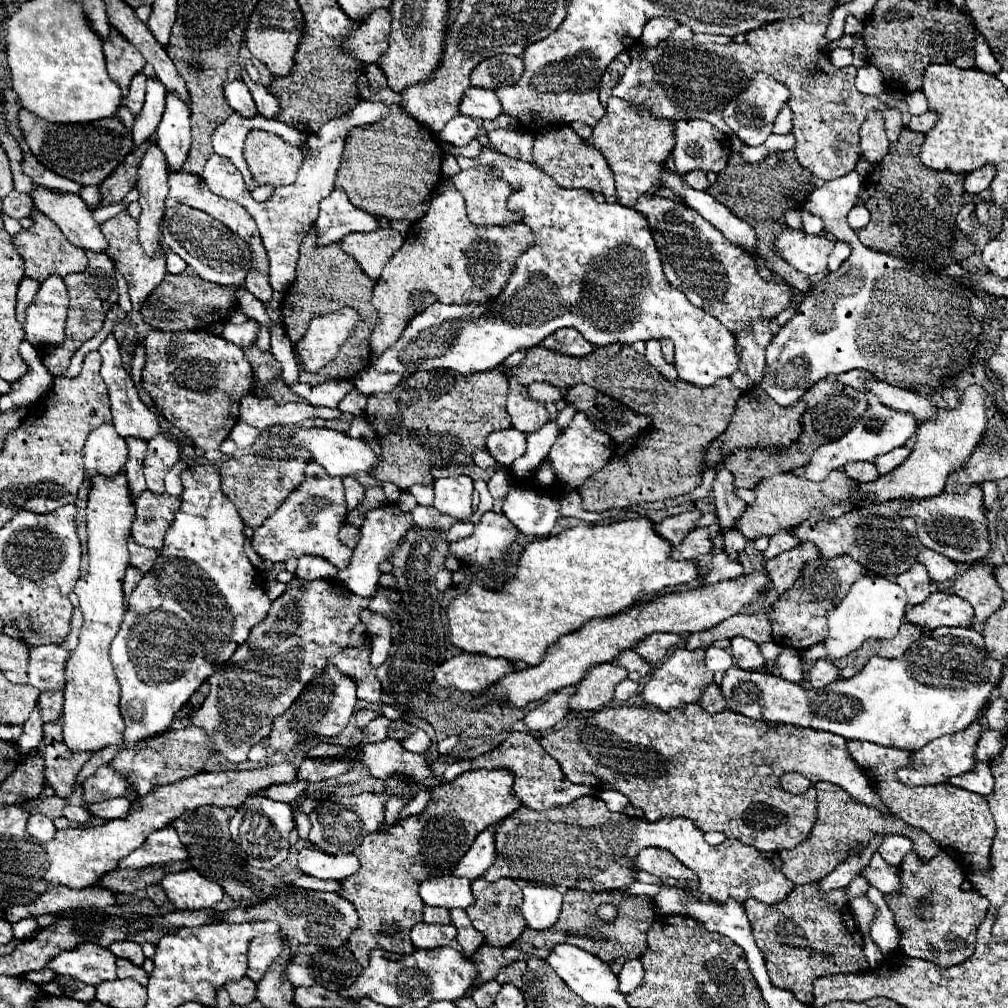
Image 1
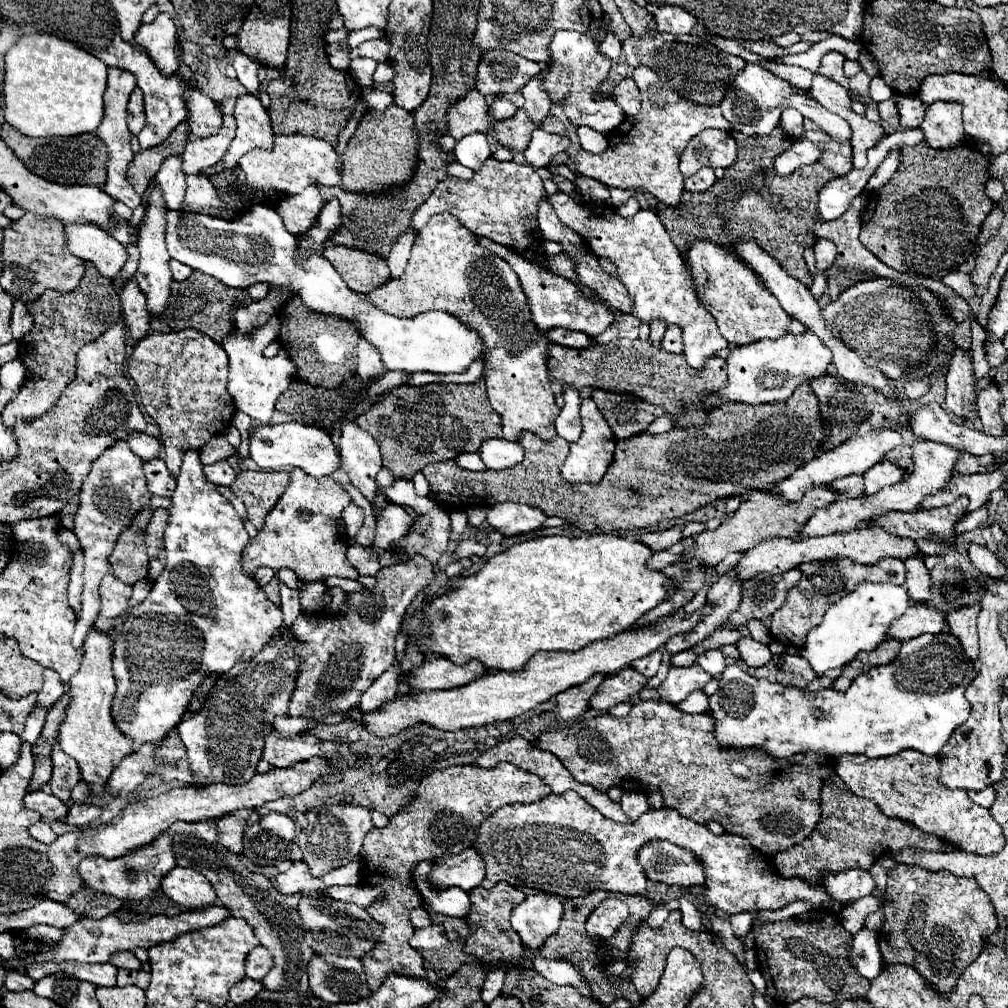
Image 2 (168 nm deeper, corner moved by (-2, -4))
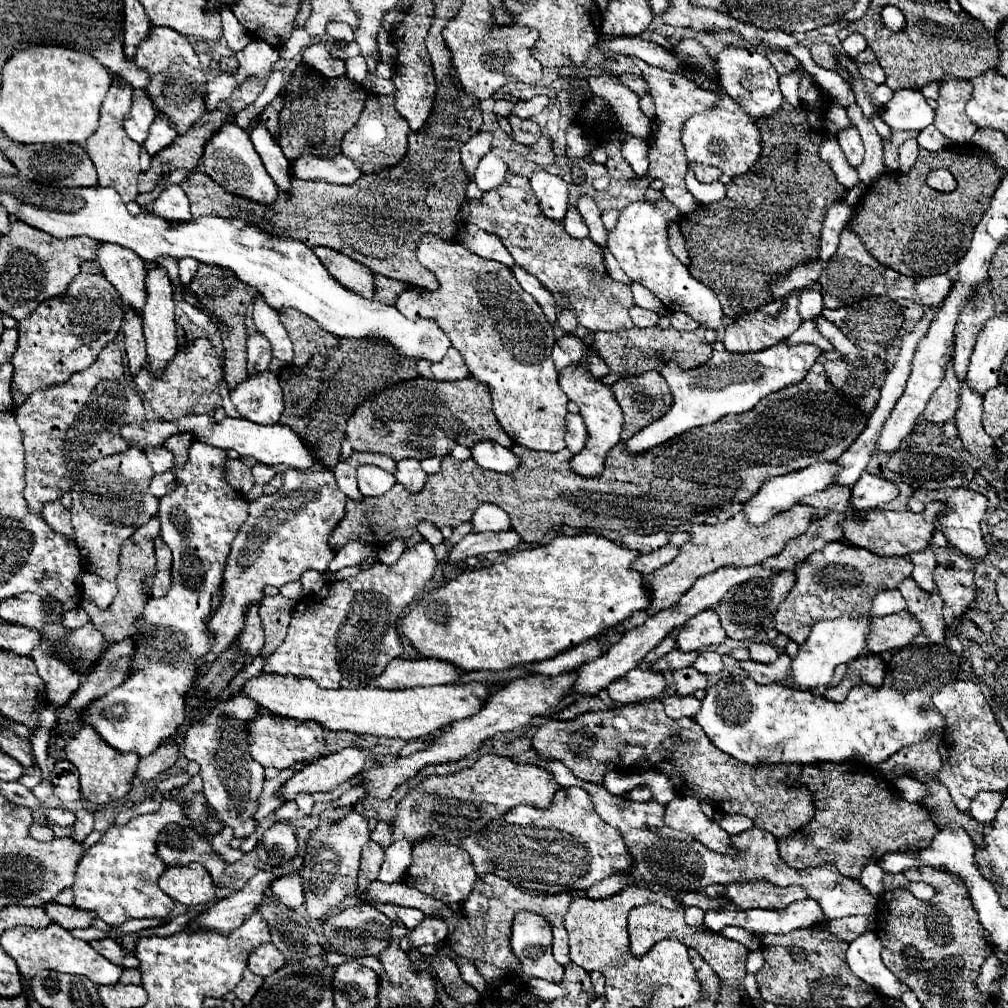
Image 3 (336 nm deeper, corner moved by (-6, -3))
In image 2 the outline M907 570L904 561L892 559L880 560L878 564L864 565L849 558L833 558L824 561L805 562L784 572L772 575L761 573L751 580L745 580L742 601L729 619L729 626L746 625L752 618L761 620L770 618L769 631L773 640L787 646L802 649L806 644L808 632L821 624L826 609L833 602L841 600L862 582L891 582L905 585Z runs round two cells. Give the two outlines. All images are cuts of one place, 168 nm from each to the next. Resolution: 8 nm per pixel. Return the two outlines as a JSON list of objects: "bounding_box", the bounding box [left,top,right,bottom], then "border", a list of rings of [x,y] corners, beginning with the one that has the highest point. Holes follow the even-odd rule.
[{"bounding_box":[769,558,907,649],"border":[[[833,558],[824,561],[805,562],[799,564],[800,581],[790,590],[786,601],[770,618],[769,631],[773,640],[787,646],[802,649],[806,644],[808,632],[821,624],[826,609],[833,602],[841,600],[852,592],[857,584],[862,582],[891,582],[905,585],[907,570],[904,561],[892,559],[880,560],[878,564],[864,565],[849,560],[849,558]]]},{"bounding_box":[728,566,800,627],"border":[[[796,566],[784,574],[761,573],[751,580],[745,580],[740,607],[732,613],[728,625],[740,627],[752,618],[771,618],[784,604],[788,593],[798,584],[800,577],[799,566]]]}]

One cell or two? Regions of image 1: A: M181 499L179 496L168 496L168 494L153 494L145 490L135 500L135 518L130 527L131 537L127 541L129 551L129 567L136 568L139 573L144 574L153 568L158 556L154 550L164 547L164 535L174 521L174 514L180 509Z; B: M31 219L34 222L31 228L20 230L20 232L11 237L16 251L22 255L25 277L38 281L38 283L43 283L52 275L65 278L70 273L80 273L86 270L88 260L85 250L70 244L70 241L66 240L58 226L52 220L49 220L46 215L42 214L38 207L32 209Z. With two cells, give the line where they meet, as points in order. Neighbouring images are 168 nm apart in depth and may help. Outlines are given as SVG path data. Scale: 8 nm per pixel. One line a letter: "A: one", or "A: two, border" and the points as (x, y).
A: two, border (130, 538), (135, 543), (154, 549)
B: one

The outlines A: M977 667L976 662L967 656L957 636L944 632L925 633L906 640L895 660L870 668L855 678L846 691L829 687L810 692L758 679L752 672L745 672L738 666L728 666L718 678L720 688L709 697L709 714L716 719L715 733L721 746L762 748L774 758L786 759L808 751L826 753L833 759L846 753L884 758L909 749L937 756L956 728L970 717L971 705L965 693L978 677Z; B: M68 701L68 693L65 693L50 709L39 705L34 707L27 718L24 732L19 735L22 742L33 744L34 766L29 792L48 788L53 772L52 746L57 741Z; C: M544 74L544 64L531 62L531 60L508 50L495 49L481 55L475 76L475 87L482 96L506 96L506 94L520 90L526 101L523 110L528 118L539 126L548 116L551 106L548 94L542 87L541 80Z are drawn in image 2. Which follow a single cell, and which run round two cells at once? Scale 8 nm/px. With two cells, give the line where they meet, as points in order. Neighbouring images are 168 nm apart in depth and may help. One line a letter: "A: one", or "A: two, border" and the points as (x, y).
A: one
B: two, border (49, 709), (46, 712), (47, 716), (41, 732), (34, 744)
C: two, border (544, 70), (534, 75), (521, 90)

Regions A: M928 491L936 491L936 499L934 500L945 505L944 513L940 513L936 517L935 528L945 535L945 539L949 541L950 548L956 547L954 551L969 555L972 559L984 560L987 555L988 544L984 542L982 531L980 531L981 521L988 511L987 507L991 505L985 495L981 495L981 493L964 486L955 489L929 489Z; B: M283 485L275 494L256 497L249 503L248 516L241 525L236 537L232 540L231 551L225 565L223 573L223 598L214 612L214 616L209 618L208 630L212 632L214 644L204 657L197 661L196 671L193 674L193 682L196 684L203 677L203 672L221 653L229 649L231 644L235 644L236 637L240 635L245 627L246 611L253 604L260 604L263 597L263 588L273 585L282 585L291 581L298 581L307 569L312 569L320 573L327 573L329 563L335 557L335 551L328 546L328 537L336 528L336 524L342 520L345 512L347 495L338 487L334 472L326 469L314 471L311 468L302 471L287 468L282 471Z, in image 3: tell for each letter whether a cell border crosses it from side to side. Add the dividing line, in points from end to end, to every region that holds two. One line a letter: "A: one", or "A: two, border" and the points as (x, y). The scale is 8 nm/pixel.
A: one
B: one

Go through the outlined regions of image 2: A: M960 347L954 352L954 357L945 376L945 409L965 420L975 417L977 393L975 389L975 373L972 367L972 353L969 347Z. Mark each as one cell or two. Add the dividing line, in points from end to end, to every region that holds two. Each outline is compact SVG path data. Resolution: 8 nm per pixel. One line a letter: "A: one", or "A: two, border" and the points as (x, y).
A: one

